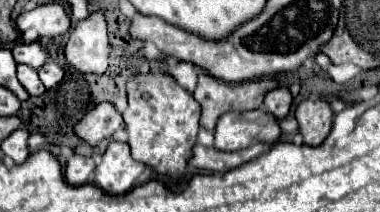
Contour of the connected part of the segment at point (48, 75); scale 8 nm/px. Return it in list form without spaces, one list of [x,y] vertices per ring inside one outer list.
[[[46,62],[40,70],[38,70],[38,76],[42,80],[42,84],[46,86],[46,90],[54,88],[62,78],[64,78],[64,70],[56,64],[56,62]]]

